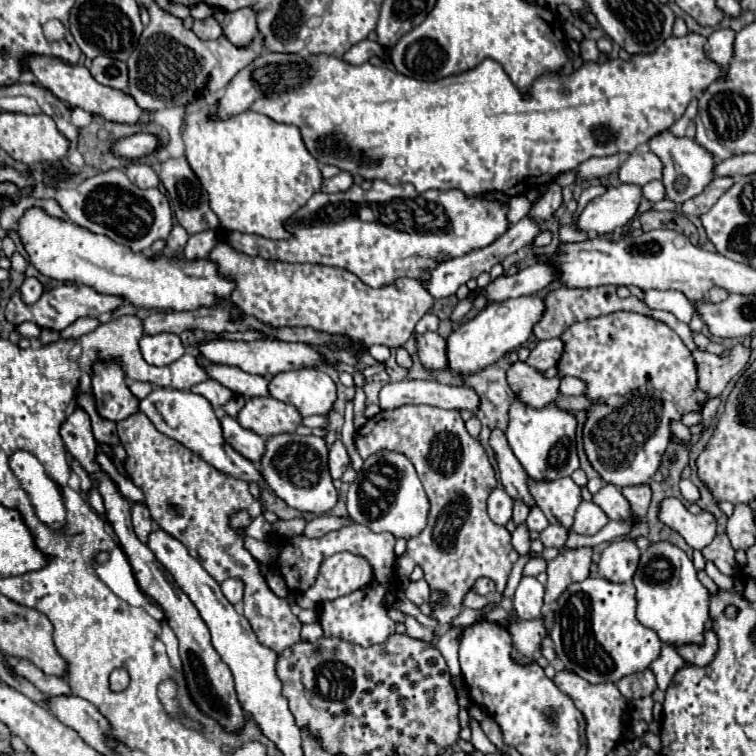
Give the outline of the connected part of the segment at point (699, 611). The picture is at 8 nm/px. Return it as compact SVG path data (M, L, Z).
M668 541L650 543L646 551L640 555L638 569L634 573L636 587L636 617L642 625L650 627L658 633L662 643L666 645L686 645L686 643L702 643L704 639L704 623L708 621L708 589L698 581L696 569L688 555Z

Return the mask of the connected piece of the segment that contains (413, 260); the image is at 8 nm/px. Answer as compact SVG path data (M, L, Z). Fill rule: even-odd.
M382 179L364 191L352 185L342 193L314 193L286 223L290 239L266 239L230 231L224 241L238 253L290 263L322 263L352 271L370 287L394 283L398 277L420 279L428 267L444 259L466 255L472 249L494 243L508 231L508 205L490 203L482 197L464 197L460 191L418 191L410 185L390 185ZM360 209L370 209L372 219L364 221Z

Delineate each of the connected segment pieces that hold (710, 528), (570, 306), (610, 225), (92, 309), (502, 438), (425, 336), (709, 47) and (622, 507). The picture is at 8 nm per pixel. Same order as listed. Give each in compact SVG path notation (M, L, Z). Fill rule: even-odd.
M666 497L660 501L658 519L666 527L680 533L680 537L684 537L684 541L698 551L712 543L716 535L716 519L710 511L700 511L692 515L676 497Z
M602 285L602 287L592 287L592 289L566 289L566 287L560 287L560 289L550 291L544 297L544 313L542 313L540 321L534 325L532 331L534 331L534 337L538 341L554 339L554 337L560 337L572 323L586 321L586 319L600 317L600 315L608 315L608 313L616 313L616 311L640 313L640 311L644 311L644 307L646 307L646 303L632 297L632 295L626 297L626 299L620 299L616 295L616 287L612 287L612 285Z
M616 185L596 197L582 211L578 227L586 233L612 233L616 227L624 227L634 215L642 201L640 185Z
M60 285L60 287L54 287L50 291L44 291L42 297L32 305L26 305L20 297L20 291L14 291L8 305L6 305L6 319L14 325L22 323L22 321L32 321L38 327L46 327L46 329L52 329L52 331L62 331L80 317L98 317L102 313L114 311L120 303L122 303L120 297L96 293L86 285Z
M494 429L490 435L490 447L496 453L496 461L498 461L498 471L500 471L500 481L504 485L504 489L508 491L508 495L512 499L522 499L526 505L534 505L532 497L528 495L528 485L526 485L526 471L522 469L520 461L514 457L504 431Z
M434 331L414 335L420 361L426 369L448 369L446 361L446 341Z
M716 29L708 37L708 43L704 47L706 55L720 65L728 65L734 53L734 37L736 37L736 31L732 29Z
M604 485L598 493L594 493L592 503L596 503L608 515L608 519L626 521L630 517L630 505L620 493L620 489L614 485Z

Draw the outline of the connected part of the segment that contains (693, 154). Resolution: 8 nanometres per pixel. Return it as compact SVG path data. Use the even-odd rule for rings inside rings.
M664 131L664 135L656 135L656 139L652 139L650 149L660 157L662 165L664 165L664 185L666 185L666 197L672 199L674 203L682 205L684 201L696 197L698 193L704 191L704 187L714 179L714 167L716 167L716 159L714 155L704 149L702 145L698 145L694 139L676 139L670 131Z

